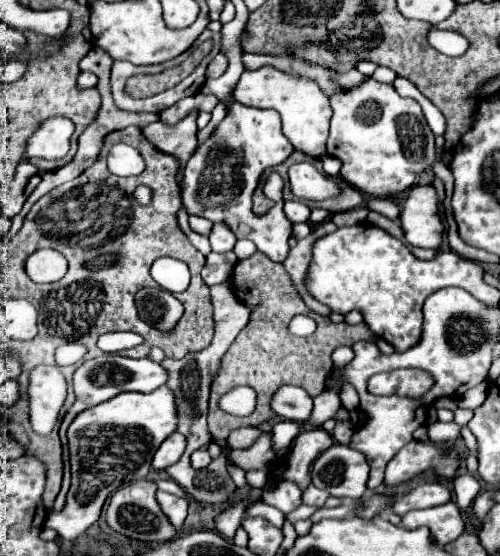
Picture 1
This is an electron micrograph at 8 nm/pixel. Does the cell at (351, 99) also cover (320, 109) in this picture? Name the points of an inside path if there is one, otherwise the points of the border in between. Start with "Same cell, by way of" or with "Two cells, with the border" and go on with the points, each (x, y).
Two cells, with the border (327, 154), (327, 139), (329, 136), (329, 125), (333, 114), (329, 99)

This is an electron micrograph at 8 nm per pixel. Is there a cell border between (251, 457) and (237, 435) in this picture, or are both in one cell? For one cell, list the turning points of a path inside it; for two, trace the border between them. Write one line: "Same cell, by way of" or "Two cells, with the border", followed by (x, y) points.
Two cells, with the border (246, 448), (253, 446), (254, 442), (263, 434), (263, 431), (268, 431), (269, 433), (271, 433)

